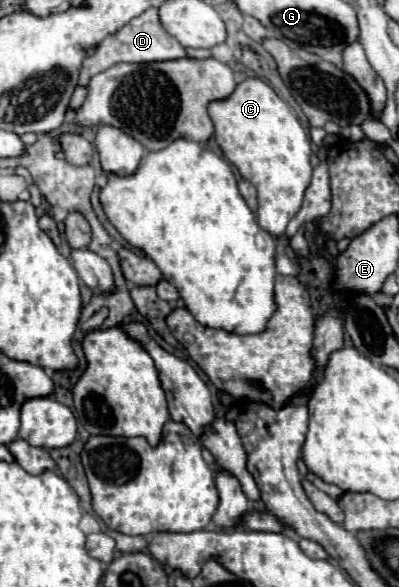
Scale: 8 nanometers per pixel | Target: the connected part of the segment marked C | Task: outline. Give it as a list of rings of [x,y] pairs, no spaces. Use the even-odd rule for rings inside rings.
[[[246,78],[228,98],[212,100],[208,114],[223,156],[258,192],[258,224],[274,236],[284,234],[286,224],[300,210],[304,190],[312,180],[310,138],[296,114],[260,78]]]

